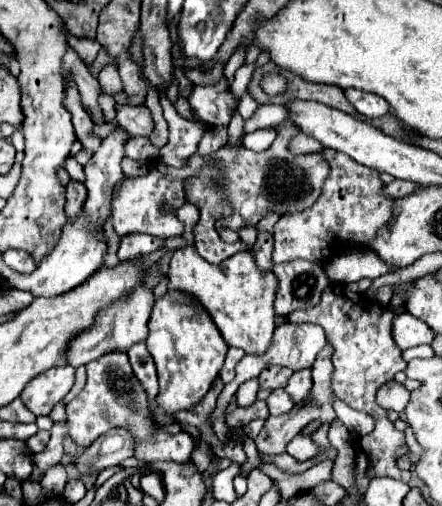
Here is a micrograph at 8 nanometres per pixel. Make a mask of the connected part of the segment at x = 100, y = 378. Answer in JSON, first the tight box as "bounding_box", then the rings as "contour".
{"bounding_box":[66,350,194,462],"contour":[[[114,350],[112,354],[104,354],[104,358],[96,358],[86,364],[88,370],[88,382],[84,390],[66,406],[68,414],[68,436],[80,444],[82,448],[88,448],[98,436],[108,432],[110,428],[126,428],[134,438],[134,458],[140,462],[188,462],[194,440],[192,436],[174,436],[162,430],[160,424],[152,420],[152,412],[148,408],[148,396],[144,394],[144,388],[140,382],[136,382],[136,376],[132,374],[132,366],[128,362],[126,352]]]}

